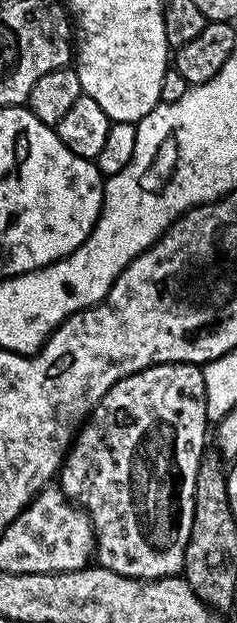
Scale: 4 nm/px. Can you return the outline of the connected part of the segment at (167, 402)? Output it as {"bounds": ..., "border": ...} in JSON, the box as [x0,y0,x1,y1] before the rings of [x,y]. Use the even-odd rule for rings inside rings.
{"bounds":[57,361,209,581],"border":[[[174,361],[163,365],[150,365],[148,369],[137,371],[109,387],[109,391],[95,404],[90,418],[83,423],[82,429],[75,434],[74,442],[57,474],[58,488],[63,490],[68,501],[77,503],[79,508],[91,520],[95,528],[94,560],[100,566],[117,575],[132,577],[138,581],[156,581],[162,577],[173,577],[182,574],[185,563],[185,547],[189,543],[189,530],[193,527],[193,503],[195,502],[195,484],[201,459],[205,456],[203,449],[209,445],[209,422],[205,407],[205,375],[202,368],[190,365],[188,361]]]}

